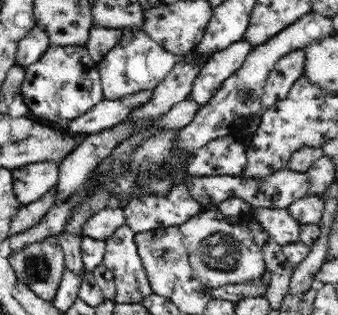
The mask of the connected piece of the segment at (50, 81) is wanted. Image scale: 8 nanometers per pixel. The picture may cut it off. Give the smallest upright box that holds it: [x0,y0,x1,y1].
[20,45,104,125]

